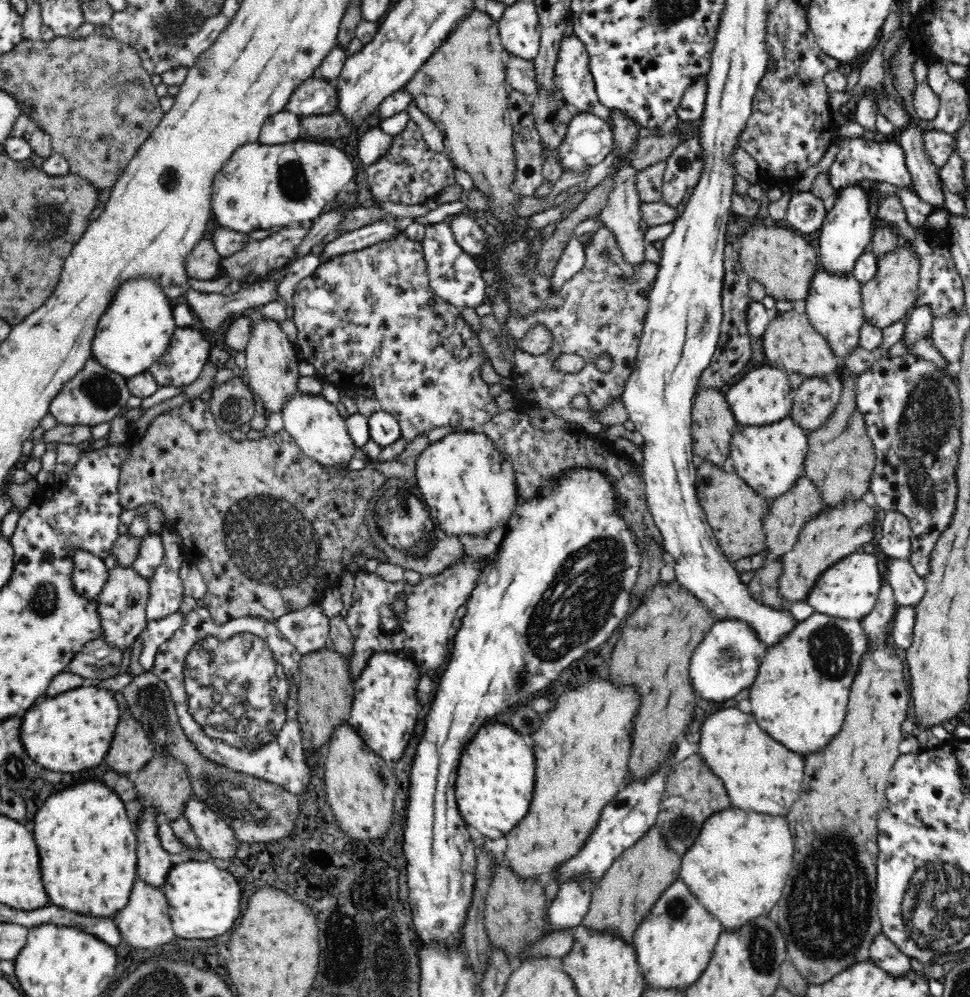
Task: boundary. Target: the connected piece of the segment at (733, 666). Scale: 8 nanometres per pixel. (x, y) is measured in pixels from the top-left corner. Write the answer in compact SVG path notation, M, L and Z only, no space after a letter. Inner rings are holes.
M732 617L718 619L689 658L689 682L696 700L726 702L742 690L749 689L757 677L761 658L767 648L768 644L746 621Z

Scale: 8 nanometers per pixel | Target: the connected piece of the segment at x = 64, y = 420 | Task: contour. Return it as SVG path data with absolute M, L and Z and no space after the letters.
M92 355L84 366L60 387L59 393L50 401L48 412L59 424L92 427L109 423L127 404L130 395L127 378L102 366Z

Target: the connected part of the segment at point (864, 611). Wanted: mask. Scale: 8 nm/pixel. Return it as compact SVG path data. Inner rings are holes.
M858 550L832 563L816 579L805 602L818 612L842 618L864 618L874 610L883 588L881 562L876 555Z

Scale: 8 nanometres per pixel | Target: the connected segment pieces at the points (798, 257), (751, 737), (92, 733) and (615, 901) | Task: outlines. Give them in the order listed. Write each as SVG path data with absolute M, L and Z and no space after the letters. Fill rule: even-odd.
M776 222L752 224L742 233L739 241L740 262L744 272L765 286L766 294L774 299L787 298L802 306L809 282L818 266L814 245L810 245L810 241L806 241L799 231L785 223Z
M726 708L726 710L712 714L702 726L700 754L708 762L710 769L720 776L720 780L724 780L728 796L734 807L786 816L800 792L805 758L802 753L788 749L784 743L778 742L770 734L766 734L765 730L756 722L752 713L746 714L736 708Z
M100 686L66 690L36 702L22 716L20 742L32 762L56 772L78 772L90 766L98 766L104 760L118 716L118 702L110 690Z
M652 825L642 838L614 861L604 878L594 884L592 902L582 924L596 931L612 931L633 944L636 929L645 914L648 914L664 890L679 879L681 858L682 855L664 839L660 828Z

